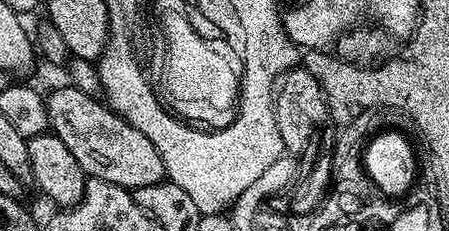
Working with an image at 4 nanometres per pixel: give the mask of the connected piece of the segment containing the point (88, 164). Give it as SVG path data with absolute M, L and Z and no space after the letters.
M70 84L62 85L46 95L47 123L50 133L56 134L61 144L73 152L84 174L130 191L167 178L165 164L157 148L149 144L149 136L137 132L137 128L119 117L106 101L89 96Z

